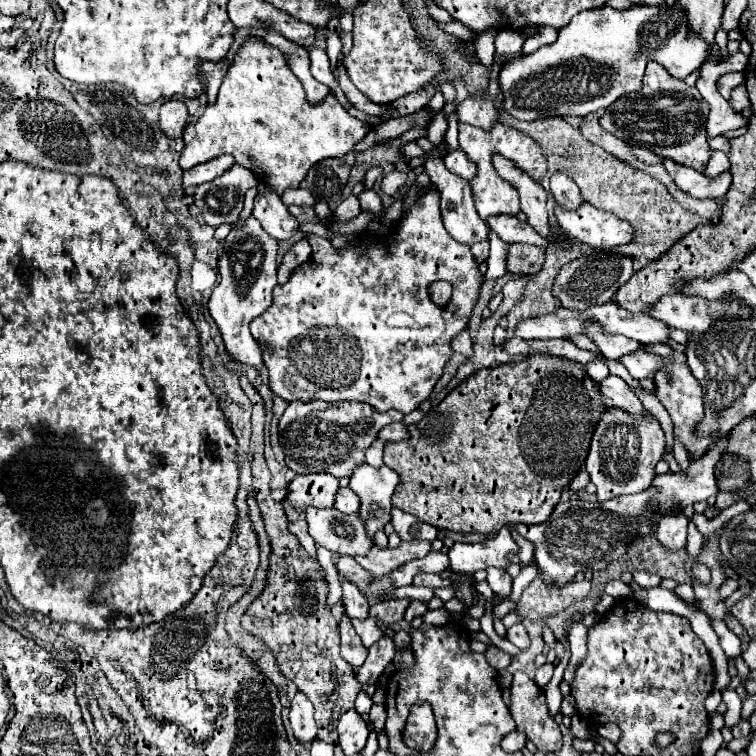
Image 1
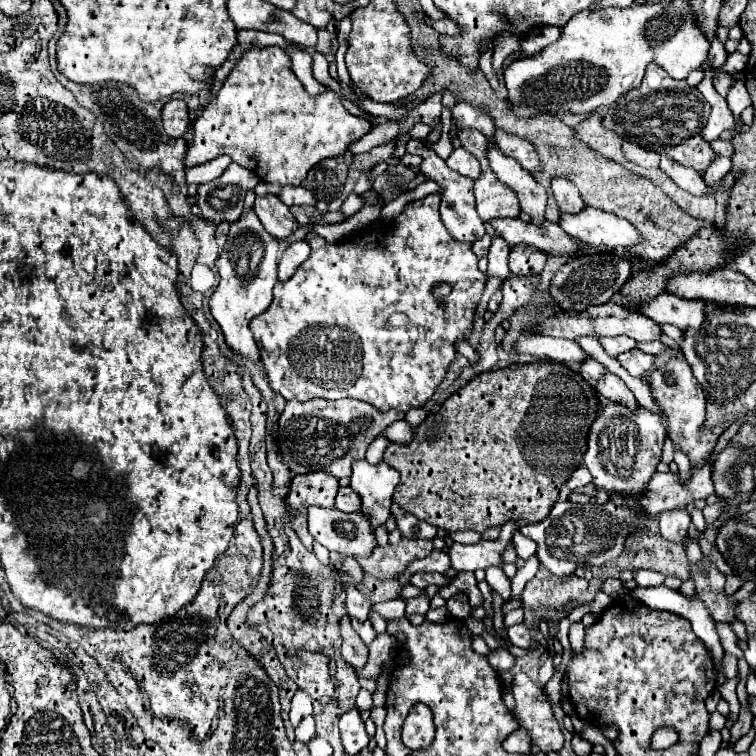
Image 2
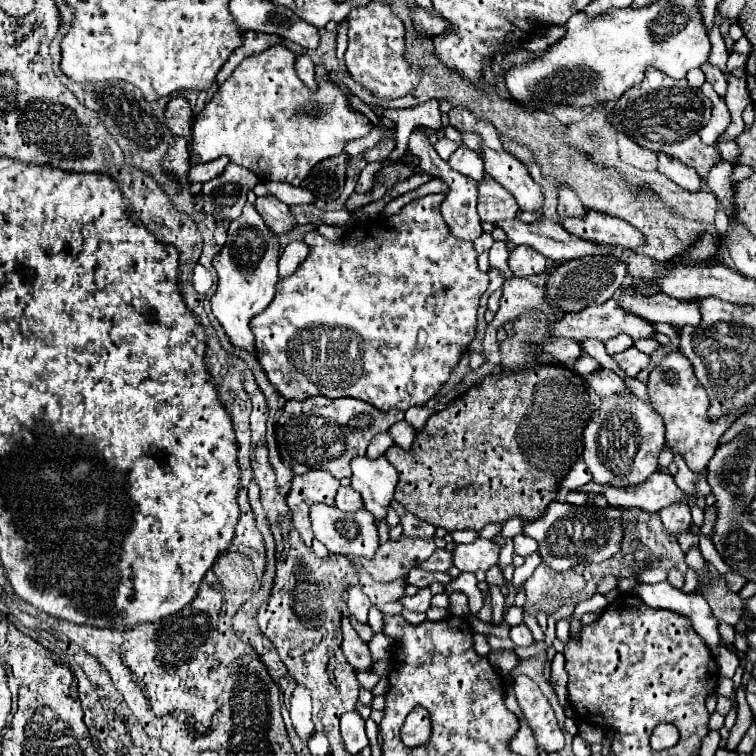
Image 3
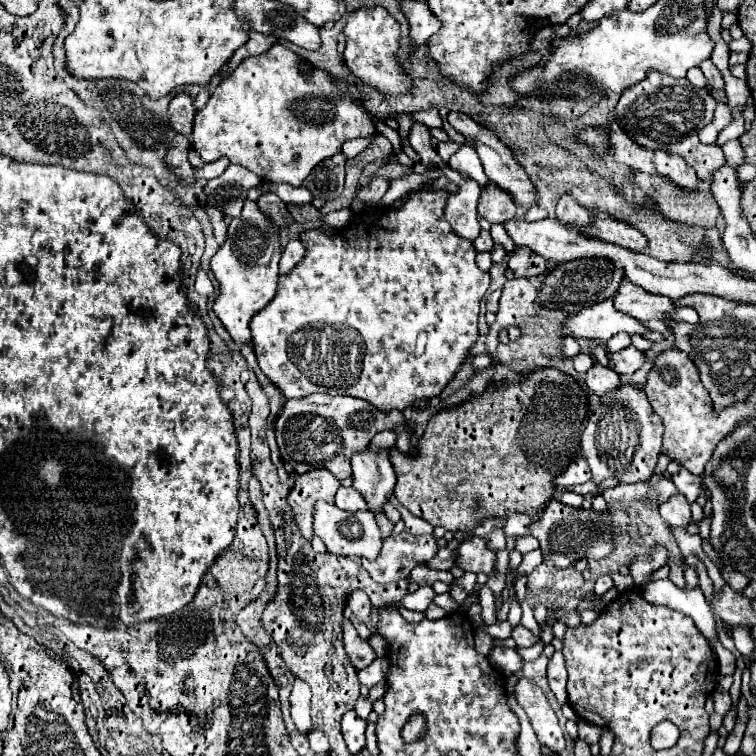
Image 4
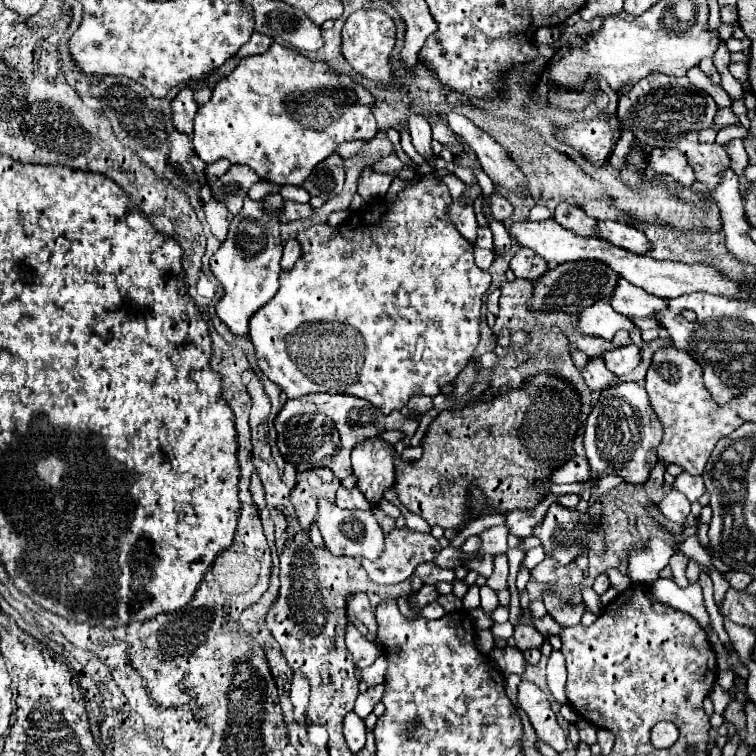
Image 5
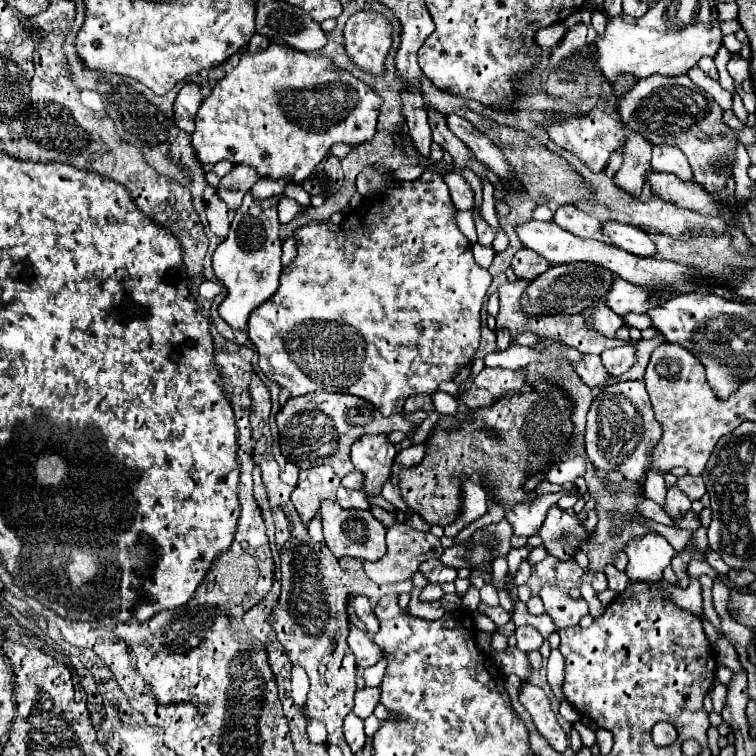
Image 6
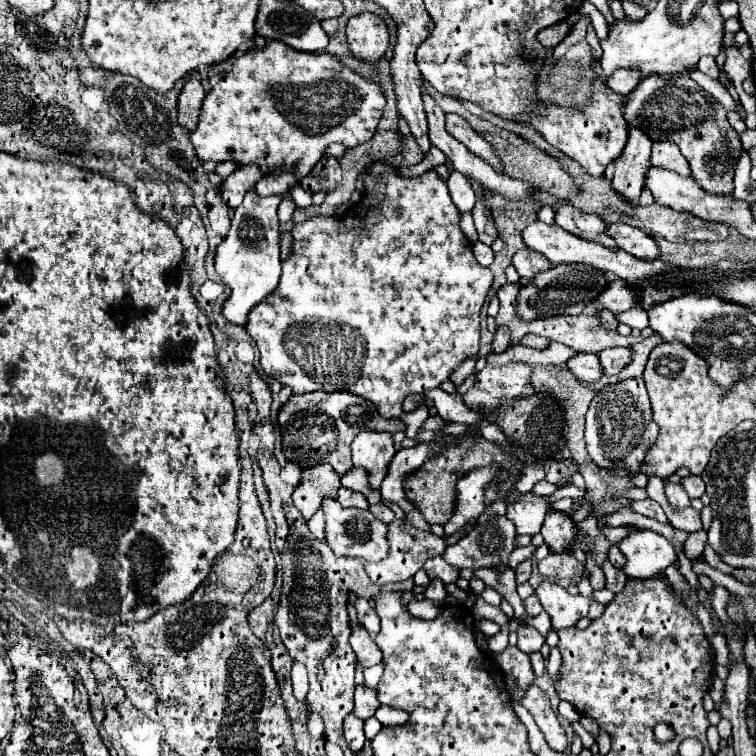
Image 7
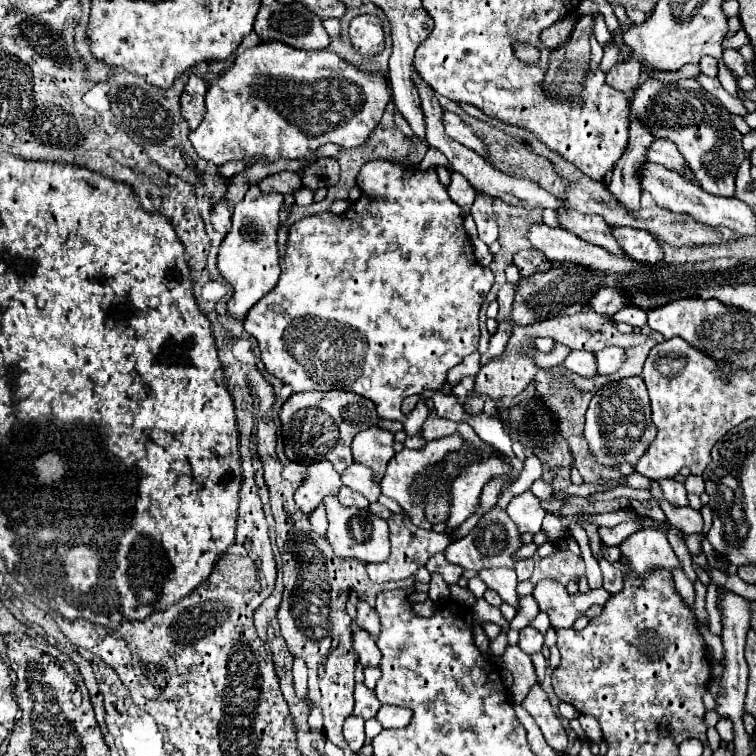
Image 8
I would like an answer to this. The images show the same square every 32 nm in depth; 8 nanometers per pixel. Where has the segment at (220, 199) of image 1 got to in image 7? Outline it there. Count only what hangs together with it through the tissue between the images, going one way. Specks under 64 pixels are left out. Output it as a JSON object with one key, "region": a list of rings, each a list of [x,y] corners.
{"region":[[[256,164],[250,166],[238,166],[228,178],[224,178],[220,182],[220,194],[222,200],[230,206],[230,208],[238,208],[238,204],[242,202],[244,194],[262,178],[264,174],[260,172],[260,168]]]}

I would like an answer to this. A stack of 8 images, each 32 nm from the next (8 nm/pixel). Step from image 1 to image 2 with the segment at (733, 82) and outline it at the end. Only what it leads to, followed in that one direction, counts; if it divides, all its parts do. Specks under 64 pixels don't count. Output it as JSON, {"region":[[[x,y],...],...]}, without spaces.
{"region":[[[718,74],[716,76],[716,90],[726,98],[728,96],[728,92],[730,92],[730,88],[732,88],[732,84],[736,82],[736,80],[742,80],[744,76],[742,74]]]}

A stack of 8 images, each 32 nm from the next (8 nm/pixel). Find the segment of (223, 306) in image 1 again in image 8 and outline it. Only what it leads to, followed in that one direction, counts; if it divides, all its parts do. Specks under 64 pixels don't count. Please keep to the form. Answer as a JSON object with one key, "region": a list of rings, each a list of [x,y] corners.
{"region":[[[252,184],[244,200],[234,208],[232,228],[226,234],[218,250],[218,270],[222,278],[234,288],[234,296],[226,304],[228,316],[244,322],[248,310],[260,302],[280,278],[280,256],[278,256],[278,208],[282,204],[282,194],[262,194],[256,184]]]}

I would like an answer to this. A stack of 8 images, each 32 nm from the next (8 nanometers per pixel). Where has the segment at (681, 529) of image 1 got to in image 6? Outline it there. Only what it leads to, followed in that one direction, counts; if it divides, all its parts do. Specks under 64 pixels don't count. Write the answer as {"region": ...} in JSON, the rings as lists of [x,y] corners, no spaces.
{"region":[[[670,486],[668,494],[666,494],[666,502],[662,508],[672,520],[680,520],[690,510],[690,500],[682,490],[678,490],[676,486]]]}

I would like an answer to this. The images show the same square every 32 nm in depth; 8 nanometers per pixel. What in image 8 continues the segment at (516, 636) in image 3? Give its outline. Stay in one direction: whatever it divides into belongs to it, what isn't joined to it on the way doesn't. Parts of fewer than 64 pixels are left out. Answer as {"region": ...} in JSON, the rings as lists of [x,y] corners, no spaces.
{"region":[[[526,626],[526,628],[522,628],[522,630],[520,630],[520,640],[518,640],[518,646],[520,646],[520,650],[524,650],[526,654],[540,652],[542,644],[544,644],[544,636],[542,636],[536,628]]]}

